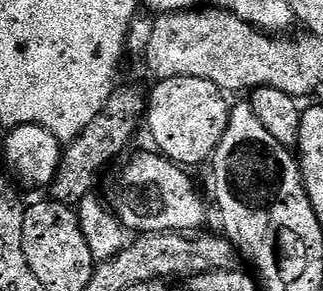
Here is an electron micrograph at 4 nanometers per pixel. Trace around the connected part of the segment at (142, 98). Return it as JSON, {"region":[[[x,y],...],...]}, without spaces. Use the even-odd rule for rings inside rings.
{"region":[[[120,84],[115,92],[101,107],[97,119],[81,135],[77,135],[62,150],[60,165],[49,186],[50,196],[64,203],[78,203],[81,199],[92,196],[96,192],[95,176],[110,163],[114,157],[119,157],[127,149],[127,144],[135,137],[135,132],[141,129],[147,116],[148,94],[142,93],[135,85]]]}

